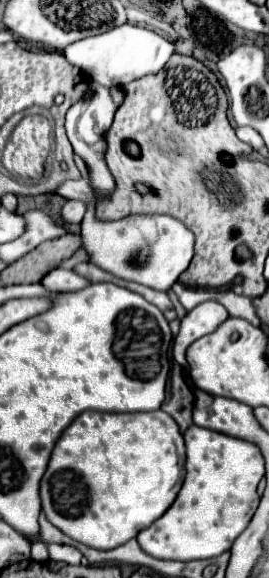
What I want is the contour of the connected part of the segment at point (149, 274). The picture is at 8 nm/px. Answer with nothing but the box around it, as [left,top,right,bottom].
[55,154,193,291]

